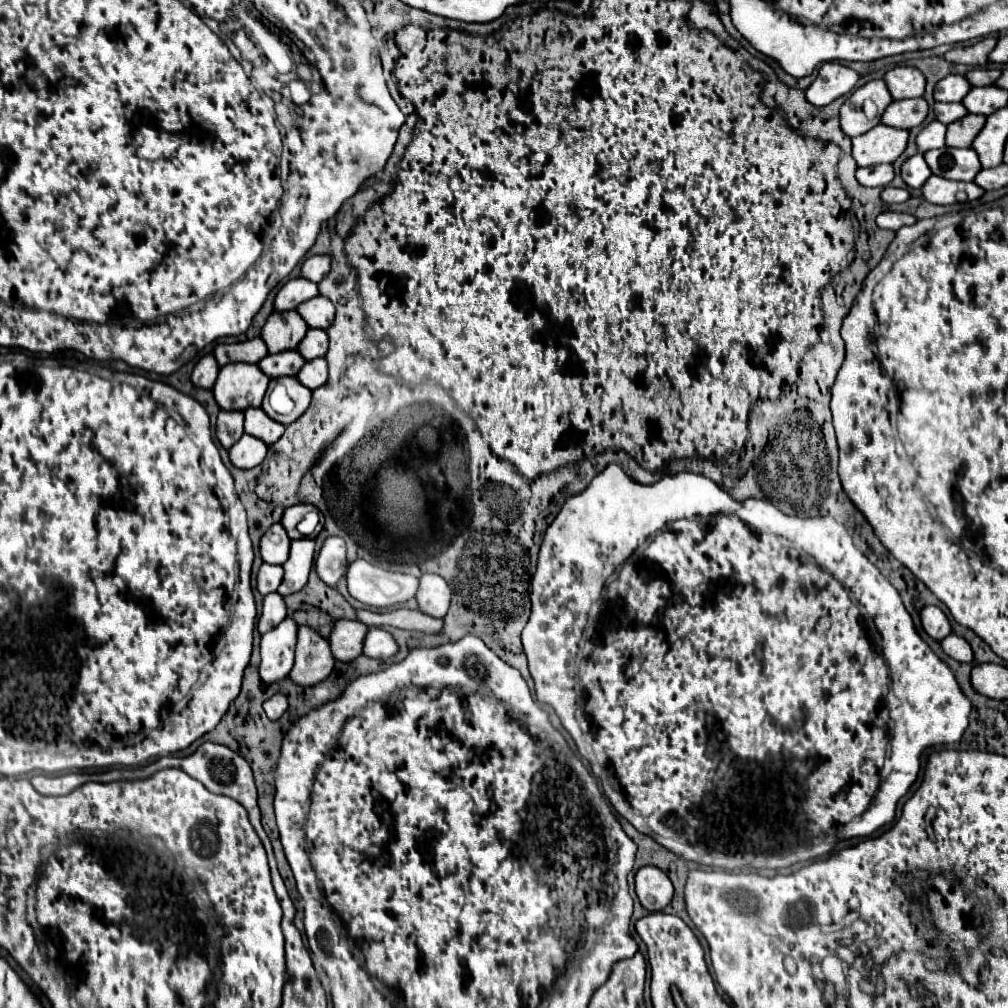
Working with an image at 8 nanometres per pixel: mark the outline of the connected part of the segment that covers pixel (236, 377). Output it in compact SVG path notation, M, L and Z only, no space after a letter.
M227 364L219 370L213 394L221 410L259 408L267 384L269 378L257 364Z

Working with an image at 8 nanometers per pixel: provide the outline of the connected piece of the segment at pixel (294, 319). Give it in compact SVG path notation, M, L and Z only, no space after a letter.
M295 310L273 312L261 328L261 338L267 344L269 354L295 350L307 332L307 324Z

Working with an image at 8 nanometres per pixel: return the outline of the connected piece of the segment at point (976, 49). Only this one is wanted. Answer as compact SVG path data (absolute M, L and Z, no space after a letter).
M987 36L983 40L979 40L977 44L971 46L957 46L951 48L949 52L945 52L945 60L953 62L953 64L967 64L967 66L983 66L987 64L987 54L995 48L997 40L993 36Z

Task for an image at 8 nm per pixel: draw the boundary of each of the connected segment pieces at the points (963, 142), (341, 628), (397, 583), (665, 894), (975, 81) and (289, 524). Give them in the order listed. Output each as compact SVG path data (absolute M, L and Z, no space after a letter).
M967 114L963 120L951 122L947 126L947 136L945 144L953 148L967 148L975 140L975 136L981 132L985 126L985 116L981 114Z
M337 620L333 624L329 644L335 660L351 662L353 658L363 654L363 638L367 634L367 626L359 620Z
M367 560L351 562L345 578L349 594L371 608L387 608L405 602L413 598L419 588L419 578L385 570Z
M643 866L635 874L635 892L645 910L657 912L671 902L673 884L663 870L655 866Z
M973 68L965 74L965 78L971 86L989 86L989 84L995 84L999 74L1001 70L997 68Z
M295 504L295 506L291 506L291 508L287 508L287 510L283 512L281 522L283 522L283 528L287 530L287 536L289 536L291 540L303 538L303 534L297 530L297 522L299 522L307 512L311 512L311 510L313 510L311 504Z

